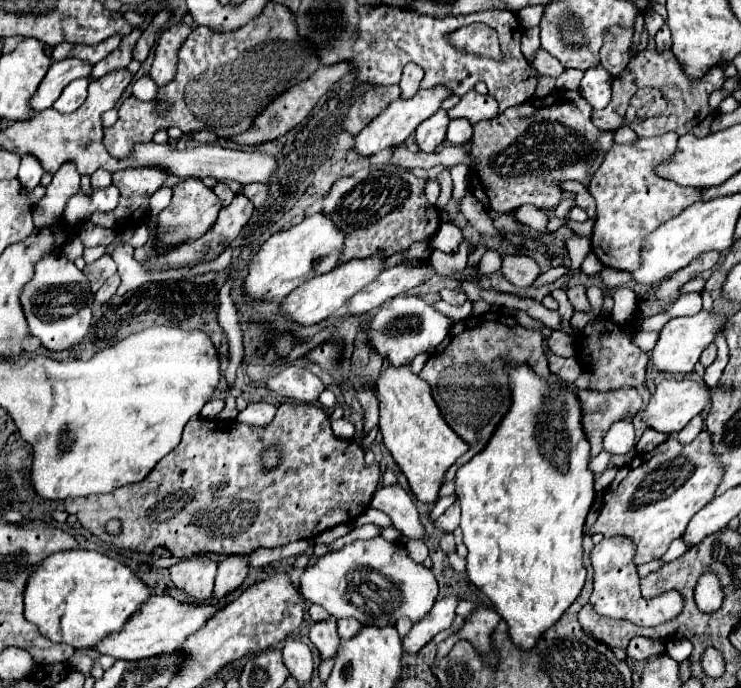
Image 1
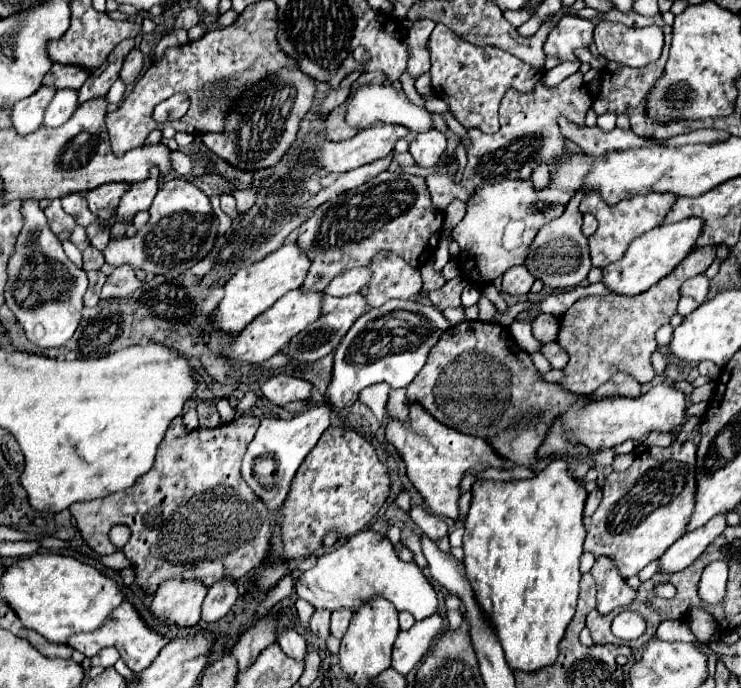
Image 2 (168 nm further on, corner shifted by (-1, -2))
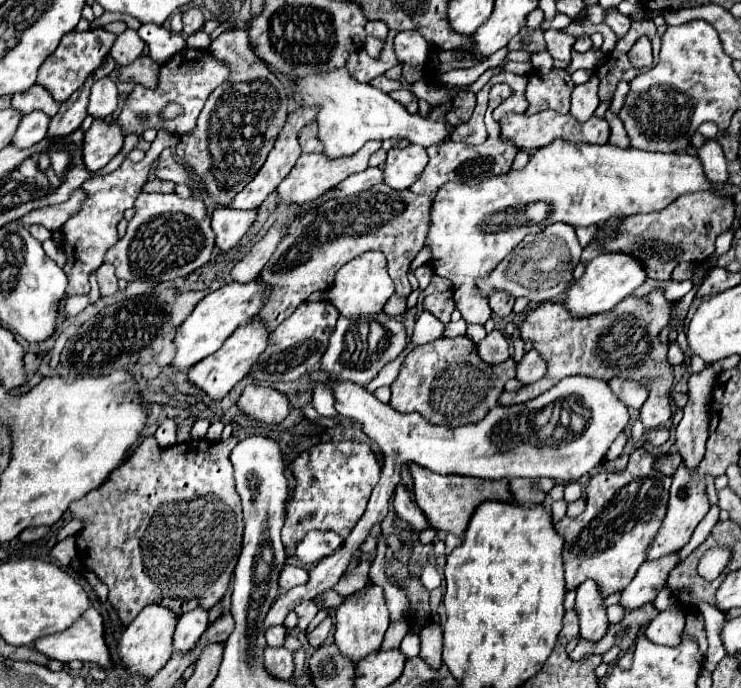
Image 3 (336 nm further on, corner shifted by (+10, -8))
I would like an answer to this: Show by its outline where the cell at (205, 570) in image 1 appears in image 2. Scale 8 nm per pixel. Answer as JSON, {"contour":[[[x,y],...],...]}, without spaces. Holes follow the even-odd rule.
{"contour":[[[171,578],[157,588],[151,612],[173,622],[175,626],[195,626],[201,618],[201,604],[205,594],[207,586],[203,586],[201,580]]]}

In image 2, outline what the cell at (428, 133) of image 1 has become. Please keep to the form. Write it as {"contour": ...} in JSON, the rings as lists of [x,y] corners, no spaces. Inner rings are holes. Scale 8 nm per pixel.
{"contour":[[[433,128],[431,132],[419,132],[415,140],[409,144],[409,152],[413,154],[419,166],[429,168],[439,162],[441,154],[445,152],[445,146],[447,146],[445,134]]]}

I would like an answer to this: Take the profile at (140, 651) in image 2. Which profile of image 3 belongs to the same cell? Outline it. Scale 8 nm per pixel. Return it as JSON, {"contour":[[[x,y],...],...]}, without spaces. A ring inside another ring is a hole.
{"contour":[[[88,608],[82,618],[78,618],[68,630],[50,634],[48,638],[38,638],[38,642],[34,642],[34,650],[48,656],[50,660],[60,660],[66,664],[72,660],[82,660],[98,664],[102,668],[110,666],[102,616],[96,608]]]}

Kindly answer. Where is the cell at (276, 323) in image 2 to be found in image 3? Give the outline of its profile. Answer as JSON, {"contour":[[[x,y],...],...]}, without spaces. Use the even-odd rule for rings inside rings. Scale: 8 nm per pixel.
{"contour":[[[252,320],[244,326],[240,326],[224,344],[220,350],[216,350],[214,354],[210,354],[208,358],[200,360],[196,366],[192,366],[188,370],[188,380],[202,390],[204,394],[208,394],[212,400],[220,400],[224,398],[244,376],[248,376],[250,366],[256,362],[256,358],[264,352],[264,348],[268,346],[268,336],[270,332],[260,326],[258,320]]]}

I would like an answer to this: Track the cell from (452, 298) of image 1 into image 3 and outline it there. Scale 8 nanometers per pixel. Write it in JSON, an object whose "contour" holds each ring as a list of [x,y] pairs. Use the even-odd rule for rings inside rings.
{"contour":[[[452,290],[448,292],[434,292],[424,300],[424,310],[432,312],[440,322],[448,324],[450,316],[454,312],[454,298],[452,298]]]}

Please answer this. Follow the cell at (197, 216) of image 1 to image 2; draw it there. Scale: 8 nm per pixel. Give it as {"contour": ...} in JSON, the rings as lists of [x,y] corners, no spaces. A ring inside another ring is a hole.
{"contour":[[[187,178],[167,180],[159,188],[149,208],[149,214],[151,214],[149,222],[139,230],[137,236],[125,240],[111,240],[105,246],[103,258],[107,264],[113,266],[131,264],[151,274],[163,274],[167,270],[183,272],[201,258],[205,258],[213,248],[213,240],[217,234],[217,220],[213,216],[211,202]]]}

